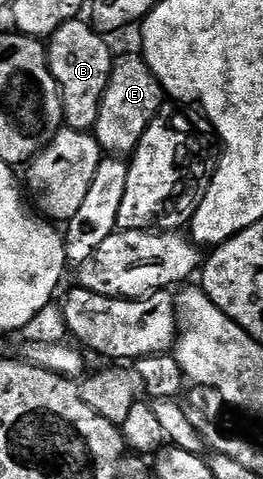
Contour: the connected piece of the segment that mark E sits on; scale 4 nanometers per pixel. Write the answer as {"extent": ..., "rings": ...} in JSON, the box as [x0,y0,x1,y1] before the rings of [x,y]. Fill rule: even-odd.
{"extent":[92,55,164,157],"rings":[[[119,55],[112,66],[112,74],[108,78],[108,86],[102,95],[98,117],[92,129],[92,135],[98,140],[103,153],[129,157],[138,147],[140,138],[144,138],[144,130],[148,130],[152,118],[162,108],[163,103],[164,93],[160,82],[146,65],[143,56]]]}

